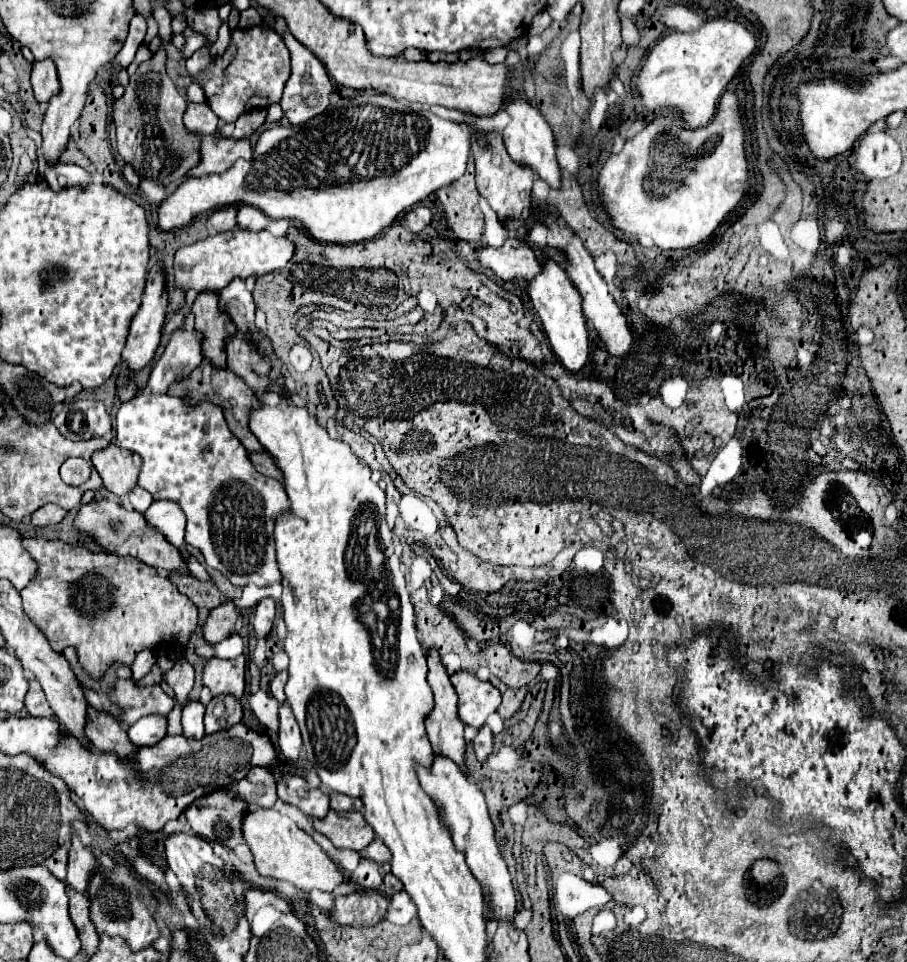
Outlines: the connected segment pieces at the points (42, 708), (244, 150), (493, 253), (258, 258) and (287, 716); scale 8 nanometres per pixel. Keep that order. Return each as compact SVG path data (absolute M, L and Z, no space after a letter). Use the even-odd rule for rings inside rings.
M29 680L29 692L25 696L25 710L31 716L45 716L45 718L53 718L57 720L55 712L51 710L49 702L43 696L43 688L37 684L37 680Z
M214 132L211 136L203 138L201 146L201 162L189 170L189 178L193 176L205 176L205 174L221 174L229 166L233 166L239 158L251 160L253 146L249 138L245 140L235 140L233 138L217 138Z
M519 236L505 240L501 248L483 248L477 252L481 266L493 270L501 280L531 280L541 272L541 264L533 256L529 244L521 244Z
M233 228L229 232L207 236L191 246L179 248L175 252L173 270L175 270L175 286L183 292L195 290L201 292L219 292L225 288L233 278L247 278L247 276L263 276L267 272L281 270L293 256L295 246L287 238L275 238L267 230L261 232L247 232Z
M289 702L279 704L279 718L281 718L279 748L289 760L297 760L299 758L299 750L301 750L301 732L297 728L297 720L293 718L291 712L293 710L289 708Z

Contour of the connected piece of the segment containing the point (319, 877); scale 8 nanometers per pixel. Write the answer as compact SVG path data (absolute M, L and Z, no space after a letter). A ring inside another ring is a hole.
M267 808L247 810L243 814L241 830L243 830L243 838L247 846L251 848L255 868L261 876L293 882L303 892L309 892L313 888L331 892L335 890L335 886L343 882L341 870L327 856L327 852L305 830L301 830L291 818L281 816L277 810L267 810Z

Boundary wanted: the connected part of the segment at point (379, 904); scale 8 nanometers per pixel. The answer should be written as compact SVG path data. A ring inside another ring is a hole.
M362 890L341 895L335 898L335 912L331 912L331 918L339 924L367 928L379 924L385 918L389 904L391 898L379 891Z

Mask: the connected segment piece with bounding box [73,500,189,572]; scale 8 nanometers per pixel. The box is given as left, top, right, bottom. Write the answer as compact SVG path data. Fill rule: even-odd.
M93 500L79 508L73 526L79 532L91 536L109 554L131 556L165 572L189 572L187 560L179 552L179 548L173 548L169 540L165 540L165 536L161 536L155 528L149 528L149 524L145 524L145 516L133 508L123 508L121 504L111 500Z

